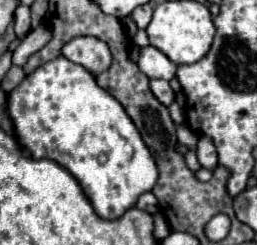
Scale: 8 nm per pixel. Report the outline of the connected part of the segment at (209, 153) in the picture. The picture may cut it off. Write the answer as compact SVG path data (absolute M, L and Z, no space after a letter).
M198 136L196 154L198 154L198 160L204 168L214 170L218 166L218 154L216 154L216 148L208 136Z

